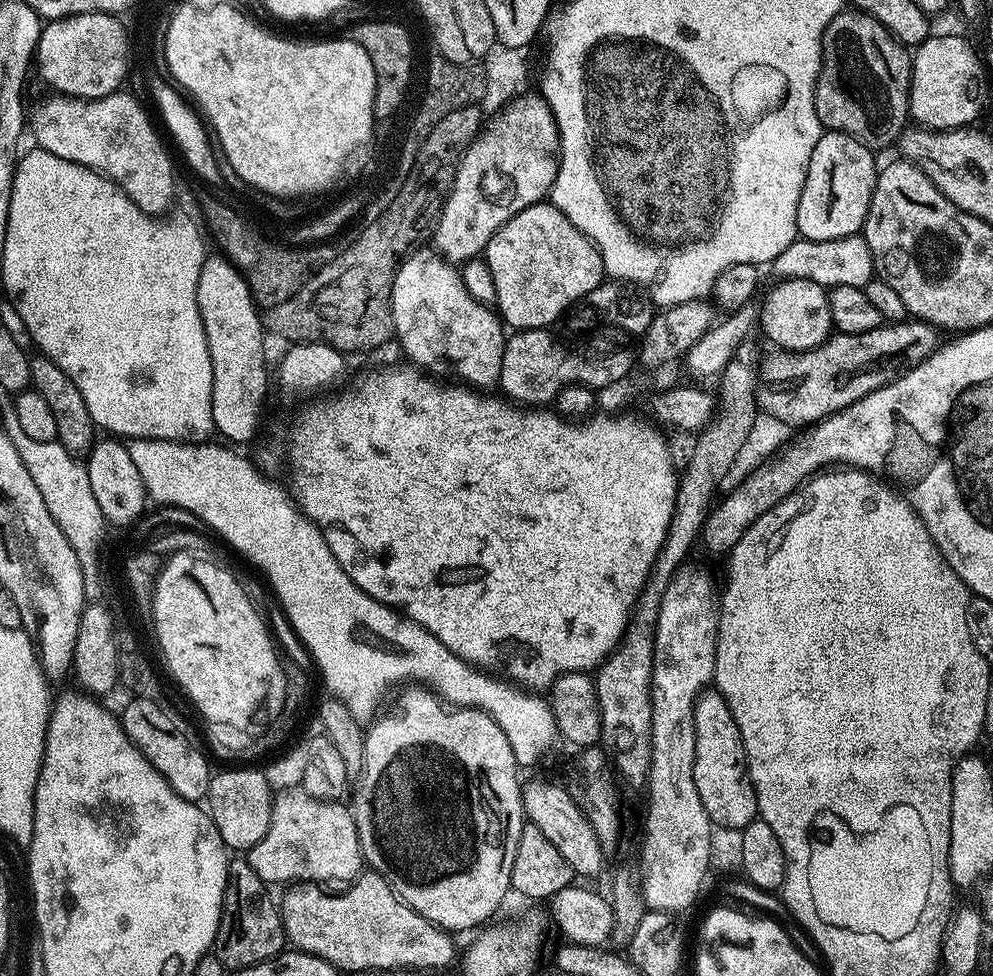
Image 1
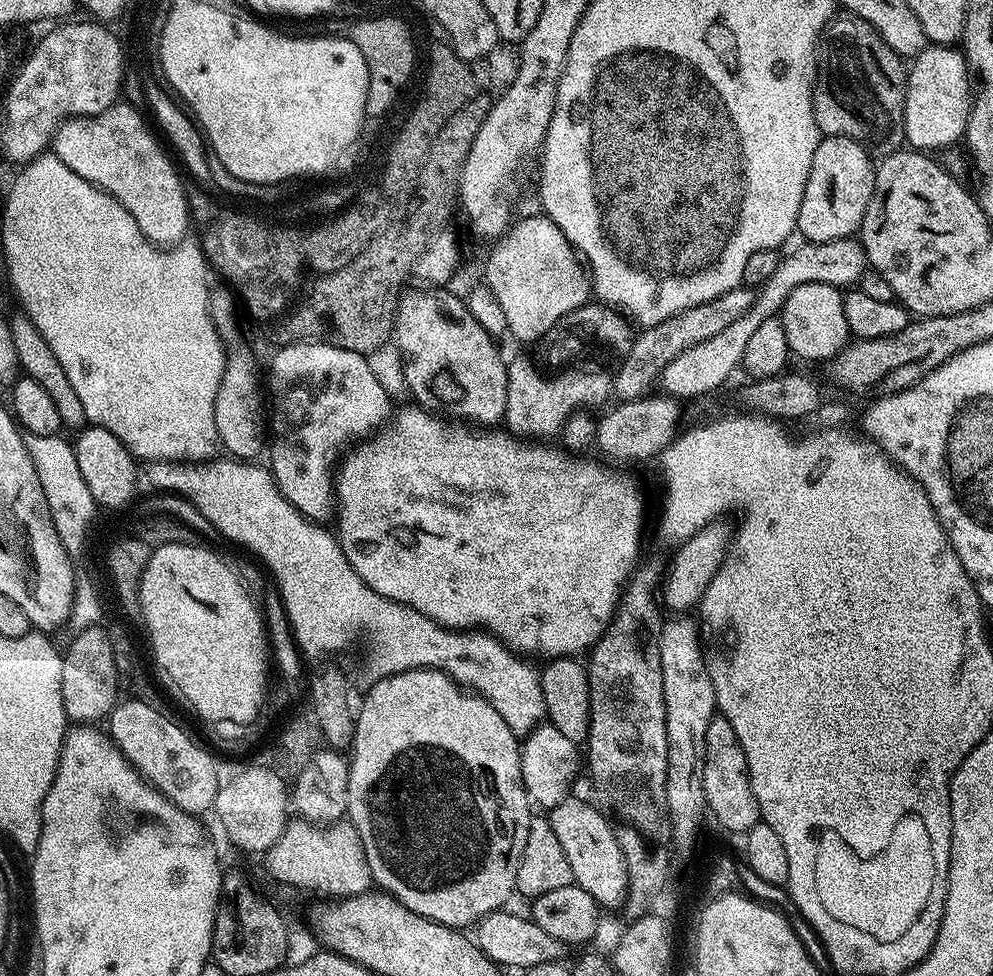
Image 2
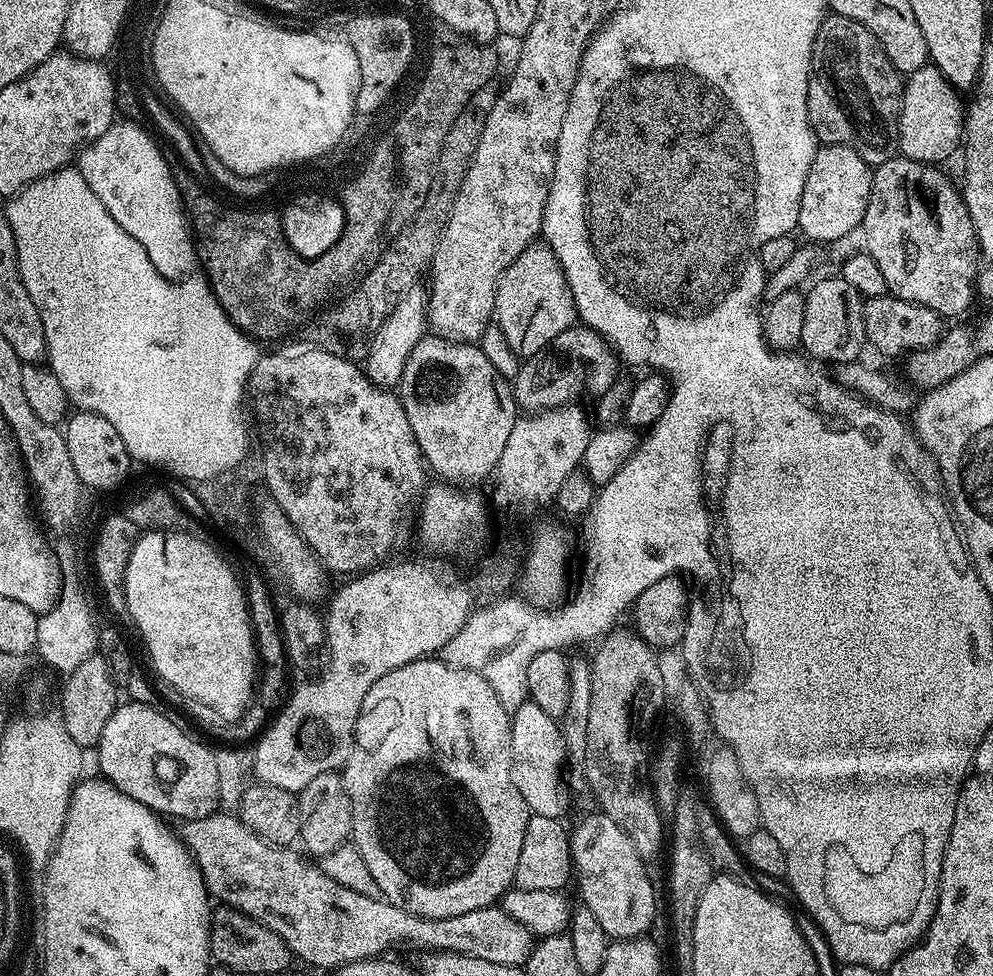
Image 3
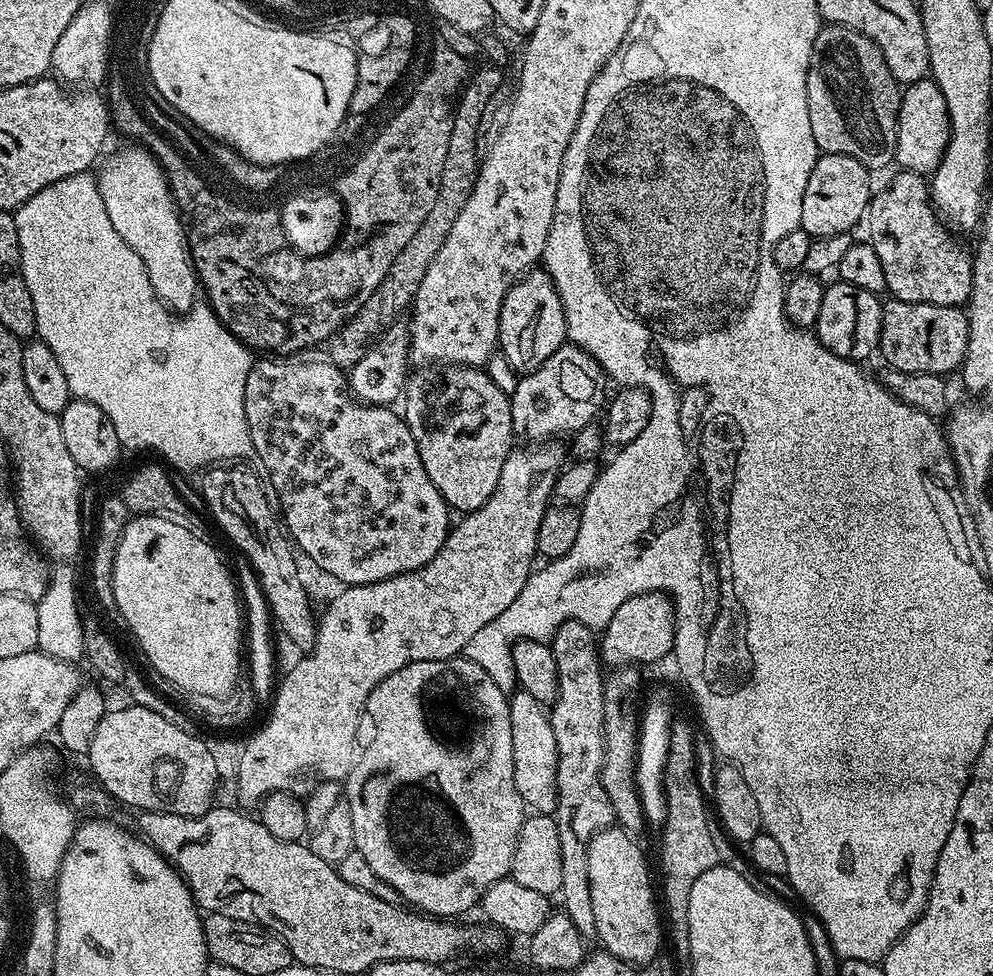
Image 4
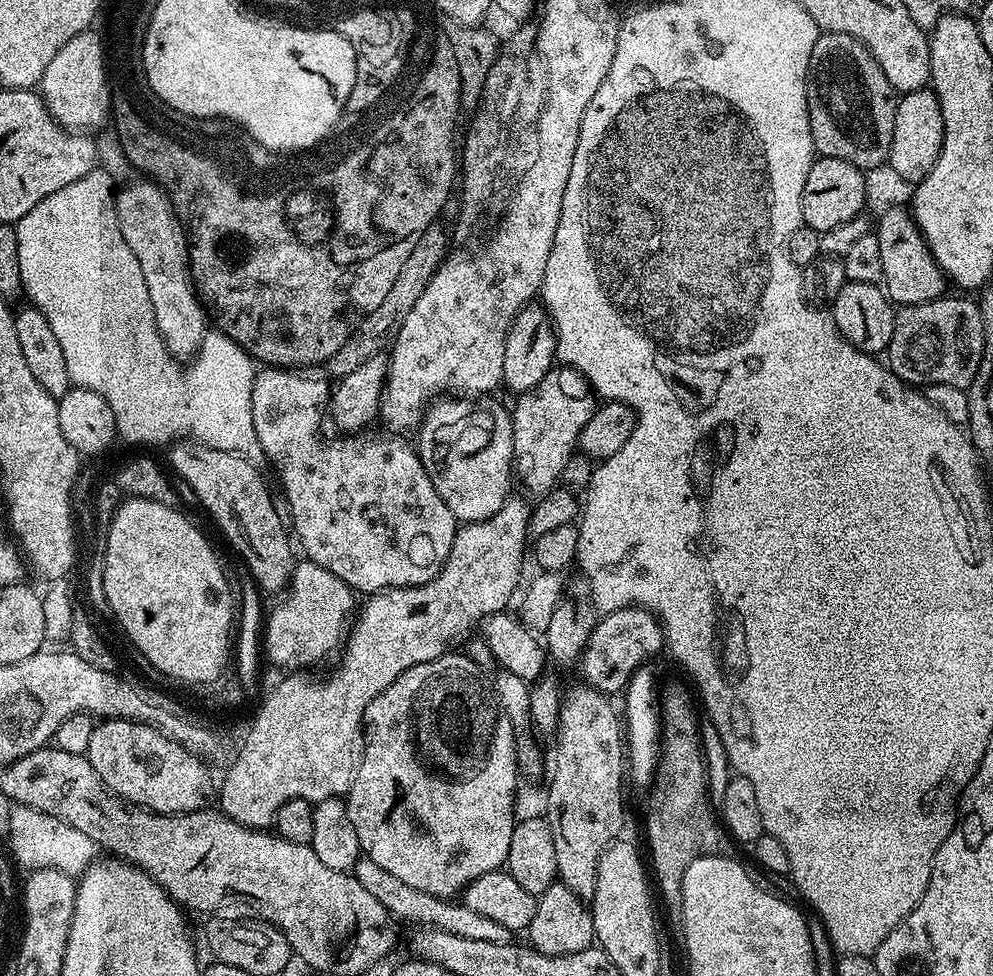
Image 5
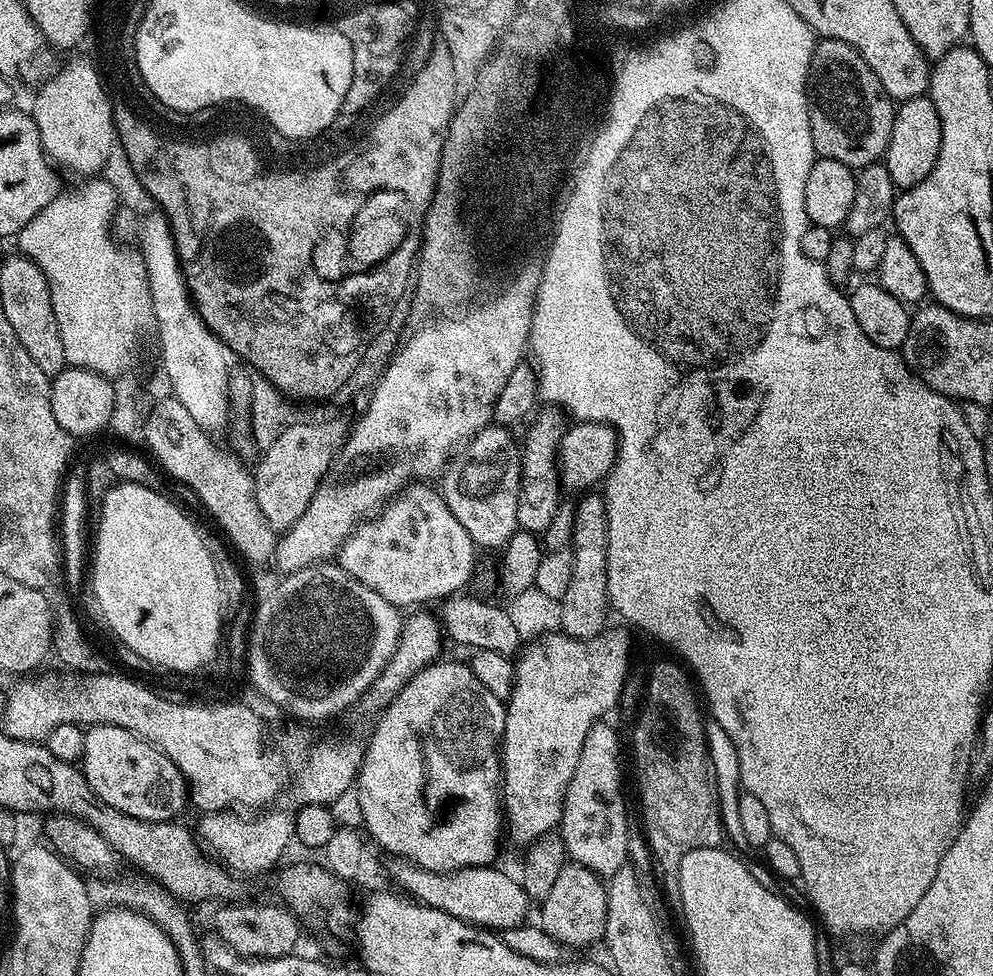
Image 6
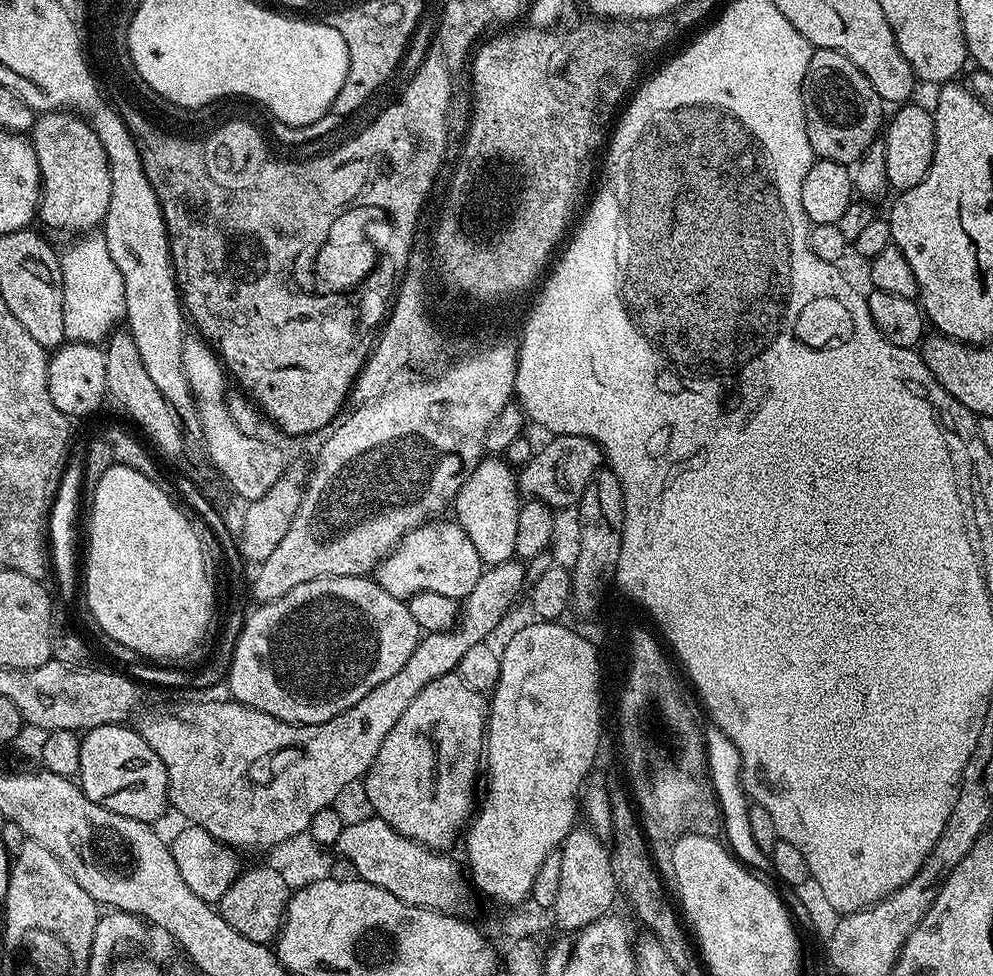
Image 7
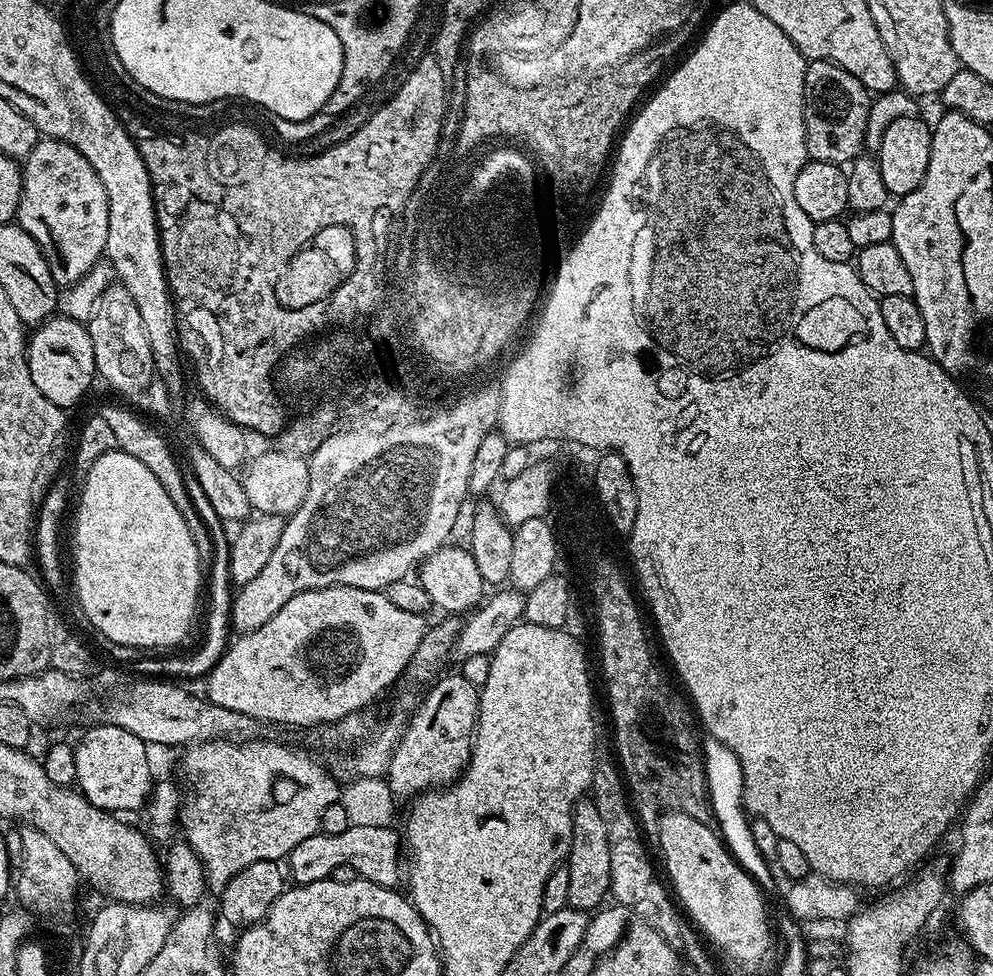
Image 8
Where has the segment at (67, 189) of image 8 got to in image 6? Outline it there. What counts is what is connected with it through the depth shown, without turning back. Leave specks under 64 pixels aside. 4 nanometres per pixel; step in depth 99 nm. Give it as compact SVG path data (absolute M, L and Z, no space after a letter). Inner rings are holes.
M72 60L64 69L57 71L55 75L51 77L46 83L43 83L39 88L41 88L40 93L36 96L36 101L33 102L32 108L30 107L30 115L32 120L38 126L38 134L40 135L40 141L44 147L44 153L48 155L49 161L53 165L59 166L65 173L68 172L77 172L80 175L80 178L92 178L97 174L103 173L100 172L104 168L104 163L108 160L108 155L111 154L112 148L114 152L114 145L117 143L116 138L116 125L112 123L112 109L114 107L113 101L110 99L109 90L102 83L102 76L100 78L99 74L96 73L96 68L88 60Z

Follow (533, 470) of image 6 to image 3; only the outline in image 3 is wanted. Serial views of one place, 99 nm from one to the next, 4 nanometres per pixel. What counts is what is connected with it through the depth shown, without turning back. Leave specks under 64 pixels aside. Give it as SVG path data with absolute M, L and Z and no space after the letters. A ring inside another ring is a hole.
M577 322L571 328L562 330L562 334L558 334L554 348L555 351L560 351L560 356L564 360L557 362L556 377L553 380L544 380L540 385L536 385L536 375L540 372L539 366L536 365L537 361L528 358L521 363L512 384L512 395L525 413L545 412L547 408L560 408L563 404L571 404L577 399L576 395L579 392L593 392L593 397L600 397L621 375L619 372L622 364L612 345L602 334L586 327L585 324Z

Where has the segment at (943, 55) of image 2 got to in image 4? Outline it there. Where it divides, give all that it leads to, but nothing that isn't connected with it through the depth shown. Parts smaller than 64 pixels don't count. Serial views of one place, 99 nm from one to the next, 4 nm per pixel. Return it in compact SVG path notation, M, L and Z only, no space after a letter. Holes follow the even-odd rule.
M925 78L907 85L900 97L900 113L896 123L895 163L905 172L917 172L928 178L938 170L950 142L950 114L946 110L946 98L935 80Z

